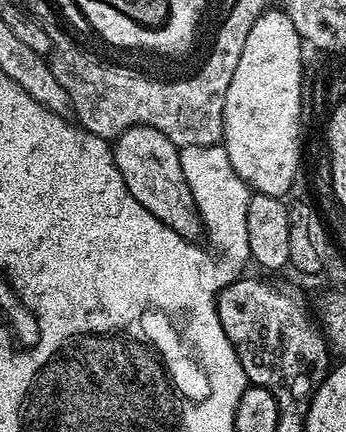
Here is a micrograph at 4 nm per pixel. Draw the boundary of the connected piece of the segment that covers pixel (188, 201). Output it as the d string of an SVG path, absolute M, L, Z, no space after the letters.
M135 125L115 138L112 145L114 163L122 175L122 183L126 183L126 191L154 215L166 227L170 227L178 235L196 239L202 233L200 214L196 211L194 195L186 183L186 175L182 175L181 150L162 131L154 131L154 127Z

